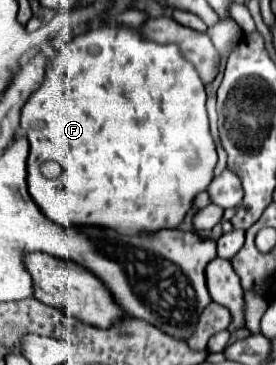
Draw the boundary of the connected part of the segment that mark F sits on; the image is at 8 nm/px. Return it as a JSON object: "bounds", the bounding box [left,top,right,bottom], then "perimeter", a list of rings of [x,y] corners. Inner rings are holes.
{"bounds":[21,24,217,232],"perimeter":[[[101,24],[81,36],[77,36],[73,42],[65,44],[55,50],[55,64],[51,62],[47,66],[43,84],[39,90],[31,94],[27,104],[21,110],[21,128],[25,130],[25,136],[29,140],[29,158],[27,158],[27,186],[31,192],[31,198],[39,204],[39,210],[51,218],[59,226],[73,226],[73,224],[97,224],[105,228],[119,228],[119,232],[159,232],[159,228],[177,228],[187,212],[193,208],[193,200],[199,192],[207,190],[207,186],[213,180],[213,172],[217,166],[217,150],[215,142],[209,132],[209,120],[205,110],[205,84],[201,82],[195,68],[181,58],[181,52],[175,44],[157,44],[157,42],[143,42],[139,32],[129,26],[117,26],[117,24]],[[43,162],[57,162],[61,166],[61,174],[53,180],[45,178],[41,174]]]}

